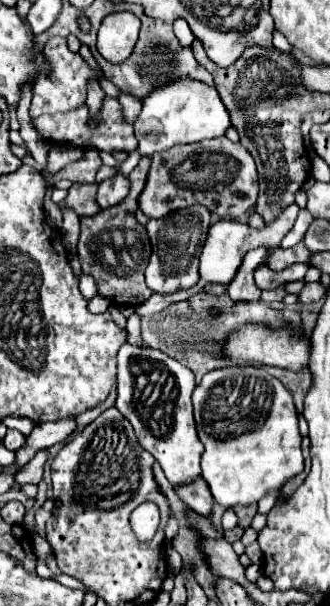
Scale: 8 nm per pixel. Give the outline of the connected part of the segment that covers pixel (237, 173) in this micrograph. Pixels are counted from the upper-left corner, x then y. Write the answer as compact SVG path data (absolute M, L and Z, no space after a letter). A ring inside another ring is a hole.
M218 137L154 153L148 181L140 195L140 209L152 219L160 219L170 211L200 203L220 219L236 219L252 211L256 197L258 173L254 159L240 143Z

